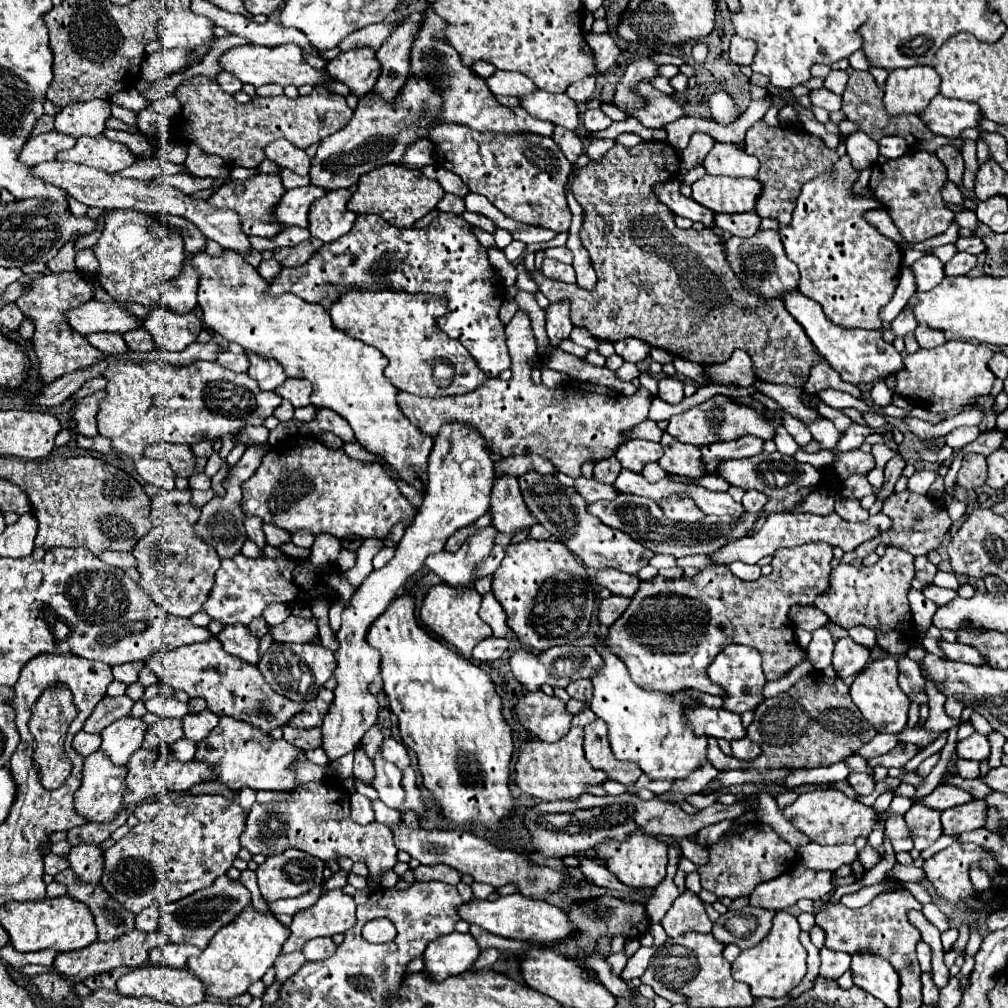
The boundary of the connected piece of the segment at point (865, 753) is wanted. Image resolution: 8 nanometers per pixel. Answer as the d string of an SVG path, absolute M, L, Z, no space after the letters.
M878 733L870 743L866 743L866 747L862 747L858 751L858 755L862 757L878 757L878 755L884 755L888 751L892 751L896 745L898 745L898 735L896 733Z

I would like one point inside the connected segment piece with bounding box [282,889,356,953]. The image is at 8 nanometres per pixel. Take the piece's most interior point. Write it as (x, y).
(334, 912)

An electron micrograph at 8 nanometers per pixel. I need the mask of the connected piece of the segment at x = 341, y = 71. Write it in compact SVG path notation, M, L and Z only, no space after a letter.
M360 49L360 51L348 51L340 53L336 59L328 61L326 71L336 81L344 83L352 95L364 97L372 91L378 75L380 65L376 63L372 49Z

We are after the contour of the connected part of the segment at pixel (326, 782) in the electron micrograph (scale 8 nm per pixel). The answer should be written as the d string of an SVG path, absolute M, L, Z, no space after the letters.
M336 777L300 783L298 787L284 793L288 795L288 801L252 805L252 811L246 817L246 829L240 835L242 847L246 847L252 855L262 853L270 857L284 853L286 849L298 849L322 859L324 863L348 857L352 861L366 863L370 871L368 879L376 885L380 885L382 875L396 865L398 849L394 847L390 827L376 821L368 825L358 825L356 821L352 821L350 801L342 801L342 787Z

